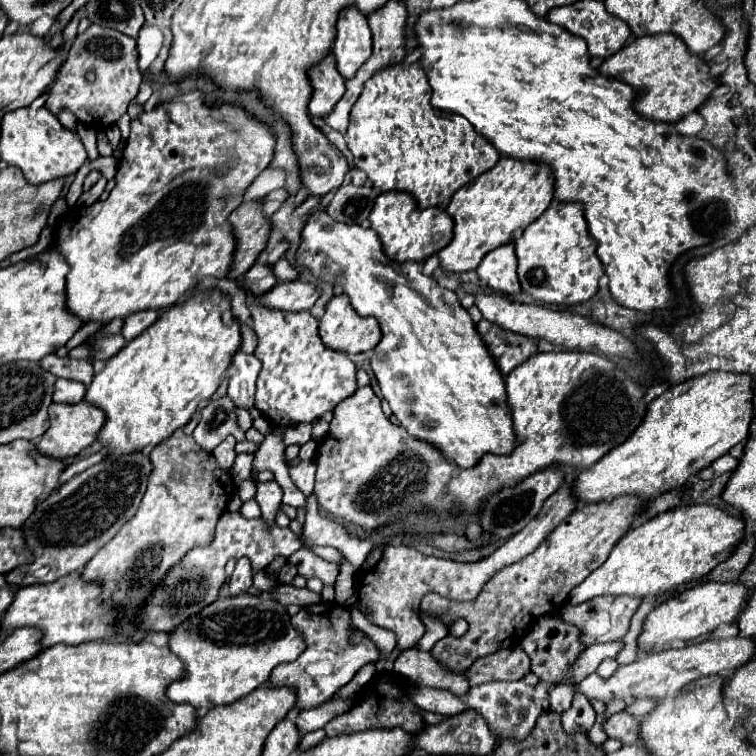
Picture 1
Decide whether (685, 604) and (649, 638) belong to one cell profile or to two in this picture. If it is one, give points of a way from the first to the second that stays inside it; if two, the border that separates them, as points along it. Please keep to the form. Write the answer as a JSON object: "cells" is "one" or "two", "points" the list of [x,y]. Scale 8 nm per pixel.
{"cells":"one","points":[[669,625]]}

